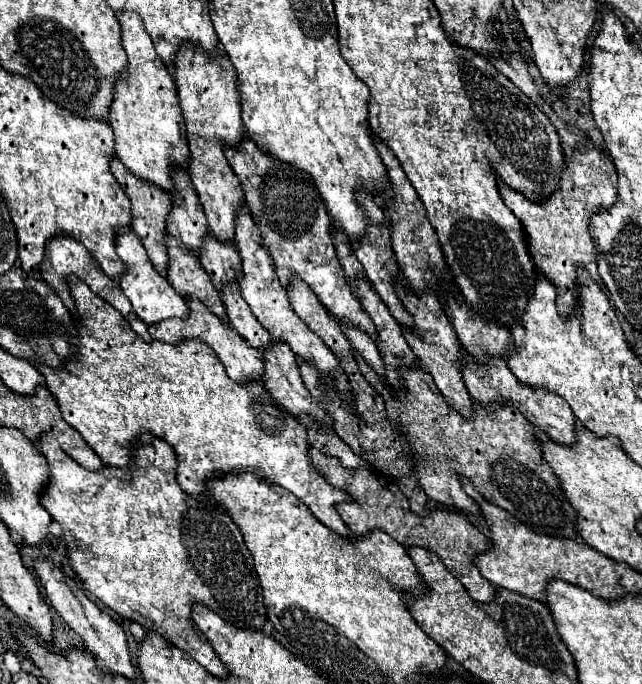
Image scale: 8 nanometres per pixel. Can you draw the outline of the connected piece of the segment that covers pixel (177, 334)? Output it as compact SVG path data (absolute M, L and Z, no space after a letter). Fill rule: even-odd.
M185 296L187 306L189 306L189 318L169 318L169 320L161 320L159 324L151 324L149 326L149 334L155 340L167 342L167 344L179 344L185 338L199 338L201 342L205 342L221 360L221 364L225 366L225 372L229 374L231 380L235 382L247 382L247 380L261 380L263 376L263 358L261 354L257 354L247 340L243 340L243 336L239 336L239 332L235 332L229 324L221 322L213 312L209 312L207 306L201 304L201 300L195 300L195 296Z

